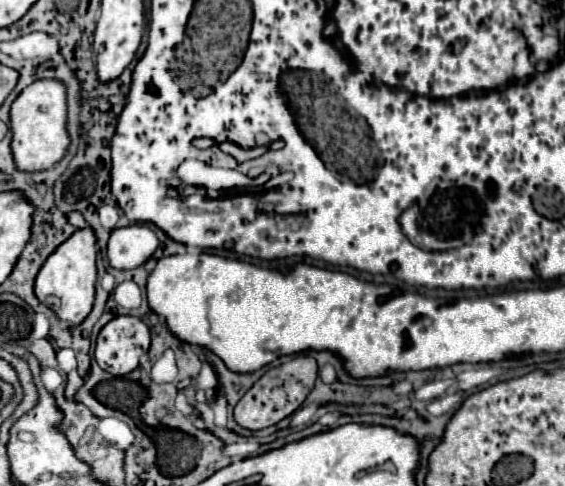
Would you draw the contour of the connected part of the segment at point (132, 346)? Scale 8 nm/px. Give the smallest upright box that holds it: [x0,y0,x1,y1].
[95,316,151,376]

